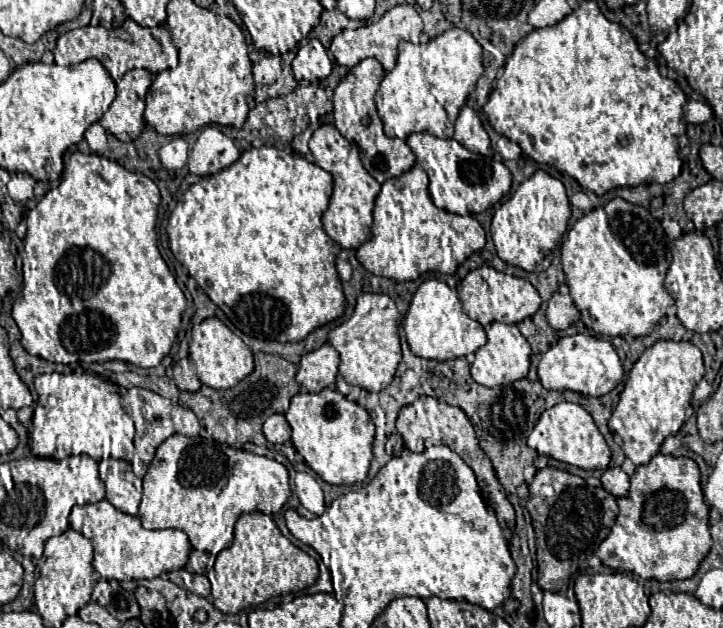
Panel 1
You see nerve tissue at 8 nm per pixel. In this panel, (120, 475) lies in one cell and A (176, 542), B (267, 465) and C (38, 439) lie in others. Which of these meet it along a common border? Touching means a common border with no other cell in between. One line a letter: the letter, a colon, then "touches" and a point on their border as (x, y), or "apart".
A: touches (119, 509)
B: touches (141, 496)
C: touches (114, 459)

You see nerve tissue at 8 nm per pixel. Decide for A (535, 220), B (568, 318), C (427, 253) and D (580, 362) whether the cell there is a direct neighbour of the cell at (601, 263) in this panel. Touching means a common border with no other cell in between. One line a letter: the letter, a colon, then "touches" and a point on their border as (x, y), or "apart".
A: touches (563, 238)
B: touches (573, 303)
C: apart
D: touches (602, 337)

